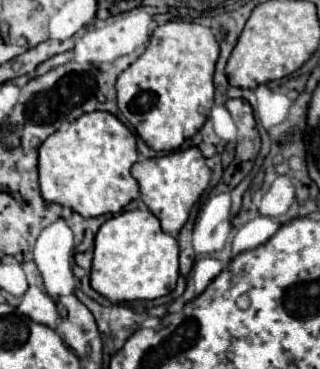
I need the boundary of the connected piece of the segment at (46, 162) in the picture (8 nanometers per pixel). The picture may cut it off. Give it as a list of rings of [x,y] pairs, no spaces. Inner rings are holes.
[[[107,111],[85,113],[77,121],[70,123],[67,130],[59,129],[53,135],[49,135],[39,147],[39,183],[43,199],[61,207],[69,207],[83,217],[99,217],[107,213],[115,215],[123,211],[139,195],[139,185],[131,177],[131,165],[135,161],[135,135],[115,115]]]

